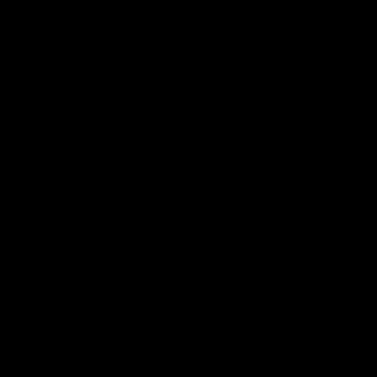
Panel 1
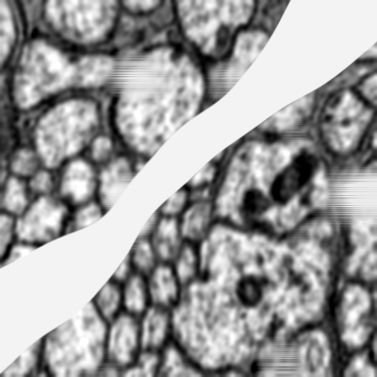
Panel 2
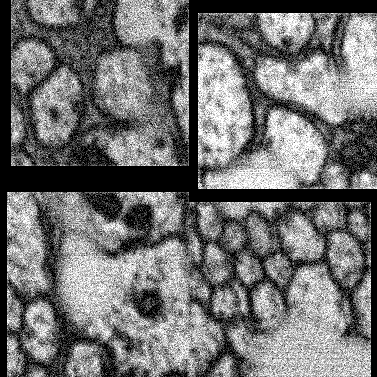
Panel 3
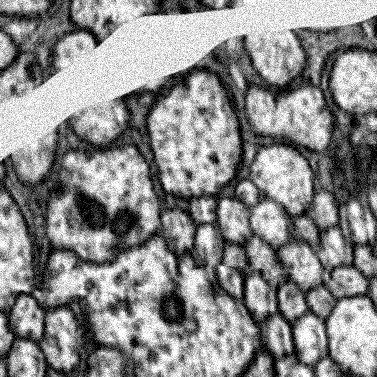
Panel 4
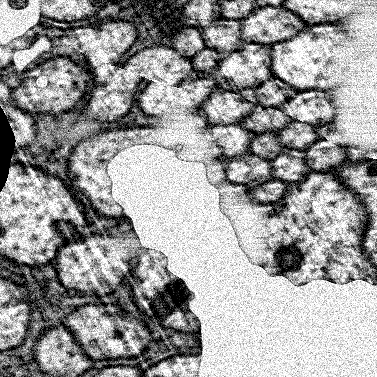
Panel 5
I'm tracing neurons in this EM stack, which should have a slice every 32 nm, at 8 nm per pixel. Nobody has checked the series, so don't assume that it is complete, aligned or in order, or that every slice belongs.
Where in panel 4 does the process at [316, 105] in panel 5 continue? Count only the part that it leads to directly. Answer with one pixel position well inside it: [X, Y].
[310, 338]

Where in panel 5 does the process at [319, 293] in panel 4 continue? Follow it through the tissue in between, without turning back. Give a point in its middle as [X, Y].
[273, 93]

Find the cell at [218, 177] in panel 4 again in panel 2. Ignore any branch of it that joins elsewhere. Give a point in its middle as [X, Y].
[162, 96]

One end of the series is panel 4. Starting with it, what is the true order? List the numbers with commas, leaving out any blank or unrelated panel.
4, 2, 3, 5

